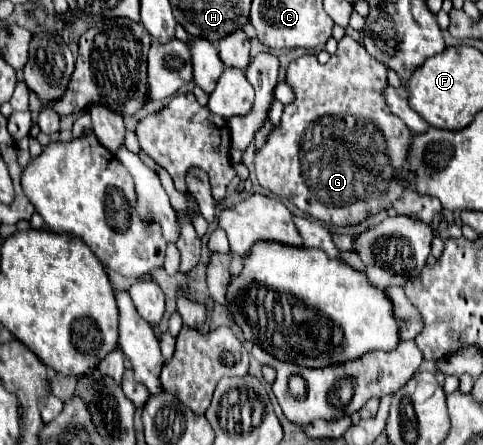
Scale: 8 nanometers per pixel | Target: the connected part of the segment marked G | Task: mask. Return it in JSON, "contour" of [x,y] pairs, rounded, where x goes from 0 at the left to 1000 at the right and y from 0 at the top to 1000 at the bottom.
{"contour":[[[710,81],[702,90],[702,108],[698,117],[685,126],[685,135],[677,144],[660,144],[656,139],[656,126],[652,121],[631,121],[615,135],[607,135],[598,148],[594,148],[594,166],[590,166],[590,184],[607,198],[607,229],[602,234],[590,234],[586,243],[586,261],[582,261],[582,274],[578,283],[569,283],[557,301],[553,301],[553,315],[549,324],[528,342],[528,382],[532,382],[532,404],[545,422],[557,422],[569,440],[586,445],[586,449],[598,449],[602,458],[611,458],[619,472],[627,472],[631,481],[640,481],[644,490],[652,494],[665,494],[665,499],[681,499],[689,508],[718,508],[718,503],[739,503],[747,494],[756,494],[760,485],[772,485],[797,467],[822,467],[830,481],[859,481],[872,499],[880,503],[892,503],[896,490],[913,490],[913,454],[905,445],[884,445],[884,440],[863,440],[859,436],[859,422],[851,418],[851,400],[855,400],[855,387],[843,378],[843,328],[851,319],[851,292],[843,292],[843,283],[834,283],[830,265],[818,265],[805,247],[801,247],[801,234],[793,229],[793,216],[789,216],[789,202],[793,193],[801,193],[801,148],[789,144],[785,135],[776,135],[752,99],[743,99],[739,90],[731,90],[727,81]]]}

